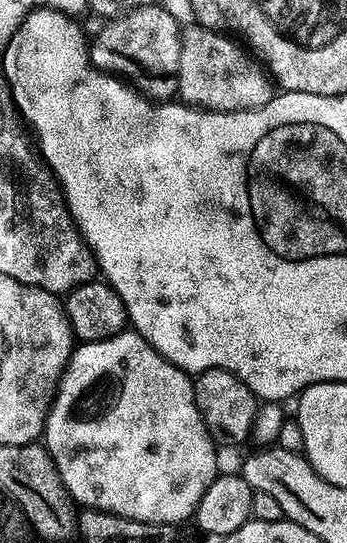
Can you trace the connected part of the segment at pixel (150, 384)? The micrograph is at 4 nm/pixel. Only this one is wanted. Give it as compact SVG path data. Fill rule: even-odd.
M126 329L120 331L110 339L100 339L94 343L82 342L69 359L65 373L61 377L61 384L57 387L57 394L53 396L53 406L45 418L43 445L49 451L49 456L55 461L59 469L59 477L63 477L63 485L69 491L74 504L82 508L93 508L98 512L109 512L120 518L134 519L139 522L183 524L184 519L192 520L197 514L197 506L219 474L217 468L218 444L209 436L207 425L197 408L195 401L194 380L184 371L180 371L175 364L167 361L159 354L138 331Z

